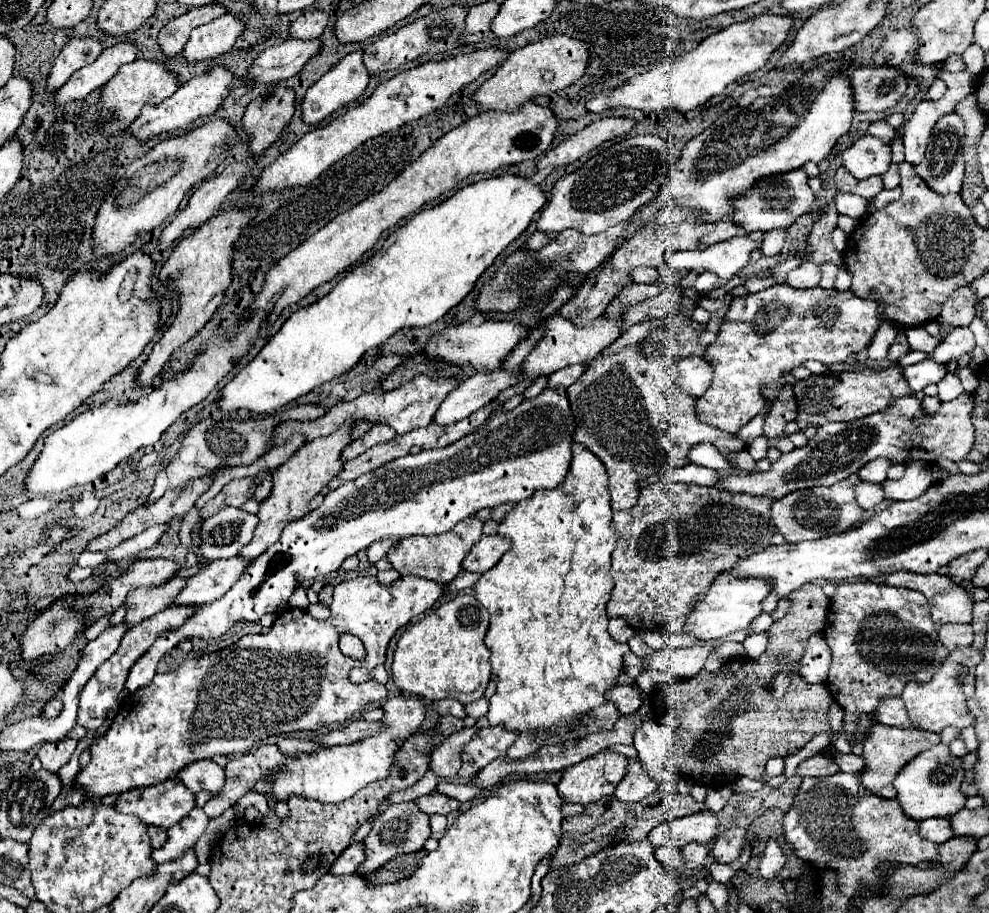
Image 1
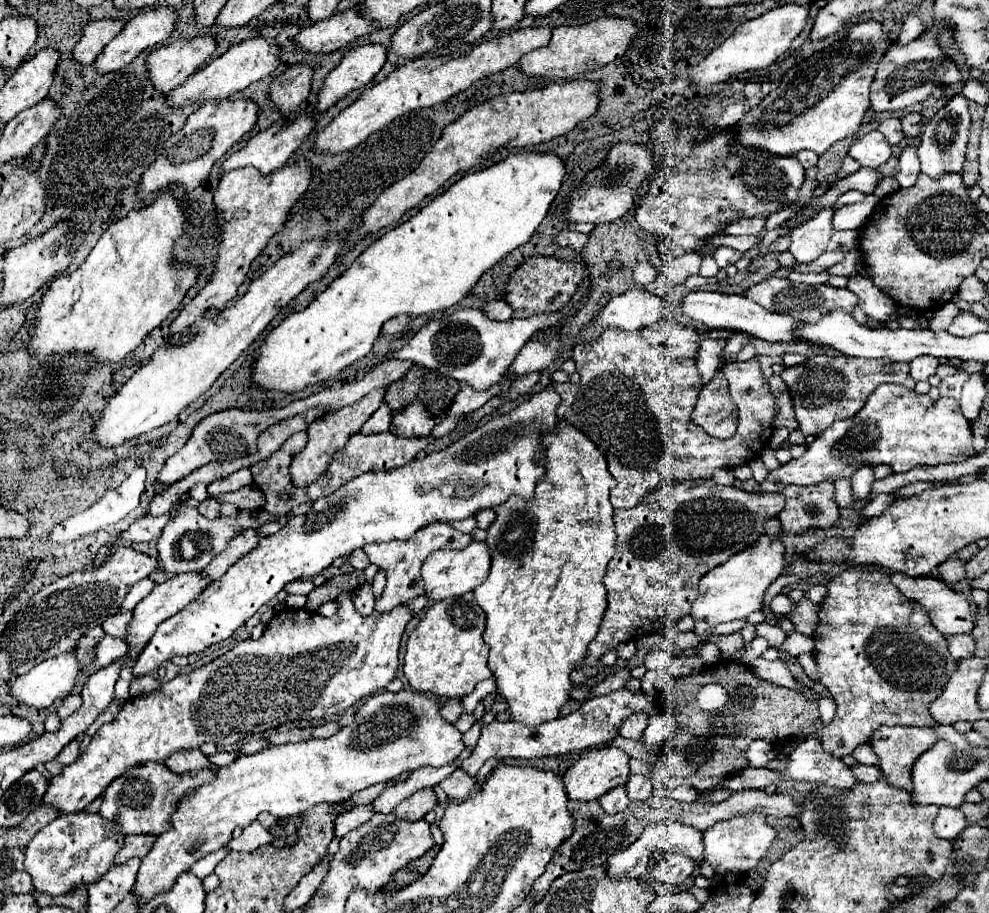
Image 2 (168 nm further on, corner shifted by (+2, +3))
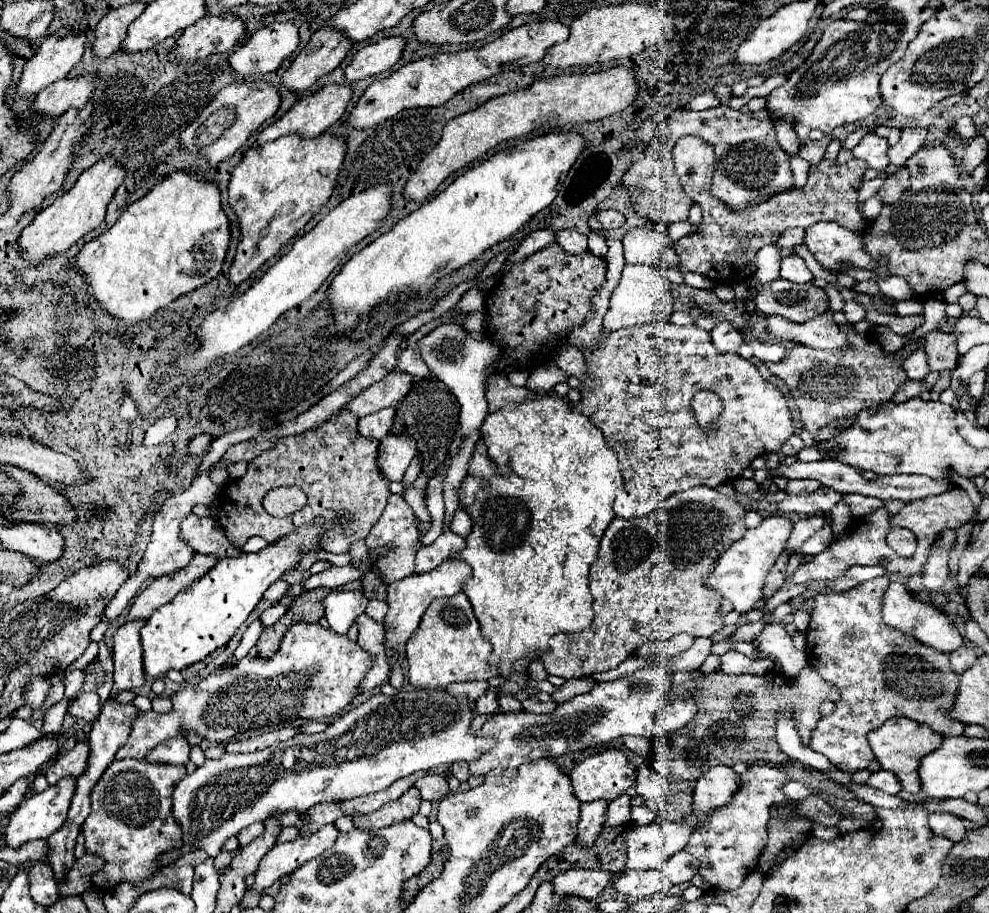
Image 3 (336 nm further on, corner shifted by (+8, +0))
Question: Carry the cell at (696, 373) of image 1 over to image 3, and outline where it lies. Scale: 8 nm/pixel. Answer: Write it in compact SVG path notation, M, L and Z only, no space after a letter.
M730 322L716 324L716 328L710 332L710 336L712 336L712 344L720 352L736 352L744 344L742 334Z

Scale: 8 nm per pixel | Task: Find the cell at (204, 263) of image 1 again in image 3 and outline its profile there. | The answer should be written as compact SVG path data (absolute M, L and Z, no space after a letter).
M320 134L306 140L298 136L282 136L244 154L228 182L230 208L240 220L240 244L228 274L232 286L244 282L270 260L328 202L344 152L344 138Z

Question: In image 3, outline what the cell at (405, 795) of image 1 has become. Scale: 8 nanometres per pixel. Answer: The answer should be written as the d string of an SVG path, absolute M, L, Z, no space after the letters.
M334 824L322 826L316 834L306 838L296 838L292 842L276 844L262 860L256 870L256 882L248 888L248 892L264 894L266 888L270 888L274 882L278 882L280 876L292 874L308 860L320 856L326 848L334 844L338 836L338 828Z

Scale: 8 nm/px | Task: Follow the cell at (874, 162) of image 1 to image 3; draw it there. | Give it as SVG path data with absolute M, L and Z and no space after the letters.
M874 132L866 134L866 136L860 140L860 144L852 150L854 158L866 160L868 168L874 168L874 170L878 170L878 172L882 172L882 170L890 164L886 152L888 152L888 142L886 142L884 138L880 138L880 136L876 136Z

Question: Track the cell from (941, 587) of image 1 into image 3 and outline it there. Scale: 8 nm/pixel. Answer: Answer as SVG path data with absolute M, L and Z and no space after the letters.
M892 582L884 594L884 604L882 604L882 616L884 616L884 622L904 634L910 634L914 636L916 640L920 640L922 644L926 646L932 646L940 652L954 652L956 648L960 648L964 644L962 640L962 634L958 632L956 624L950 620L950 616L934 606L932 602L926 602L926 600L920 600L918 596L914 596L904 584L900 582Z

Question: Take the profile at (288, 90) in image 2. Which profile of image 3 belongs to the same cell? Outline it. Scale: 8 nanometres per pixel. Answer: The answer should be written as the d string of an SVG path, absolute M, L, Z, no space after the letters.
M328 26L316 30L308 46L284 72L282 84L294 94L304 94L320 76L332 72L344 60L350 46L352 44L342 34Z

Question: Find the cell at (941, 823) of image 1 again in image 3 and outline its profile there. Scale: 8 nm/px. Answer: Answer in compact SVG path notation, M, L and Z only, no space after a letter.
M934 812L930 814L930 828L934 834L944 836L952 842L958 842L964 838L966 834L966 826L964 820L954 816L954 814L946 814L946 812Z

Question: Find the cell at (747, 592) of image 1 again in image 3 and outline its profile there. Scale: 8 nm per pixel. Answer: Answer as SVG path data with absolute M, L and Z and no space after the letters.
M770 516L758 528L748 530L738 542L734 542L718 560L716 570L712 572L708 584L722 594L724 600L730 600L736 612L748 612L754 608L756 600L762 598L762 588L768 572L772 570L776 558L782 554L784 544L792 532L792 524L784 516Z

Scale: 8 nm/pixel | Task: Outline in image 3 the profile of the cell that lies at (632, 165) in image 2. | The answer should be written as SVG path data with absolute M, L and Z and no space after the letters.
M598 210L596 220L602 224L604 230L618 230L626 224L626 218L618 210Z

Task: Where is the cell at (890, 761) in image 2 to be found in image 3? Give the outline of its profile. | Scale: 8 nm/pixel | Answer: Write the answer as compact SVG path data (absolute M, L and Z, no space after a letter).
M892 718L892 720L884 722L880 728L870 730L868 742L870 742L870 748L876 756L876 760L880 762L880 766L884 770L890 770L896 774L896 778L902 784L902 790L906 790L910 794L918 794L920 792L918 764L928 752L936 750L942 744L942 736L924 724L918 724L918 722L912 722L906 718Z

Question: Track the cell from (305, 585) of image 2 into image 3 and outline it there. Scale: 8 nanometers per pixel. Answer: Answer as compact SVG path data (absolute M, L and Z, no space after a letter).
M278 580L278 582L274 582L266 592L264 592L264 598L266 600L270 600L272 604L276 604L286 592L288 592L288 588L290 588L290 584L288 582L284 582L284 580Z

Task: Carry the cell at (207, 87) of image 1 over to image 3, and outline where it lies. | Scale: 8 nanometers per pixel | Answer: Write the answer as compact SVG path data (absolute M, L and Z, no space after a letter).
M274 22L260 28L242 46L238 46L238 50L230 54L228 66L240 80L256 74L268 74L278 70L298 44L298 28L294 28L294 24Z

